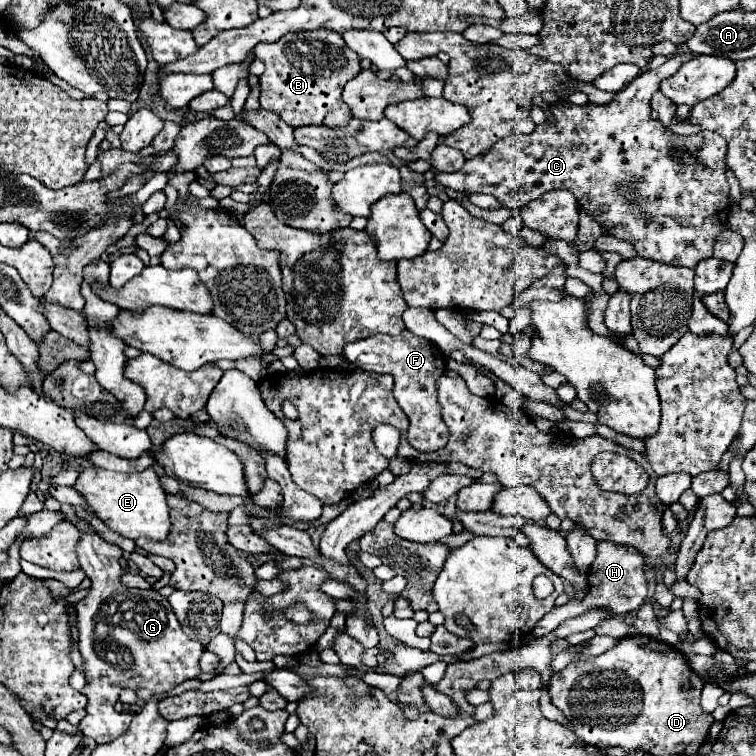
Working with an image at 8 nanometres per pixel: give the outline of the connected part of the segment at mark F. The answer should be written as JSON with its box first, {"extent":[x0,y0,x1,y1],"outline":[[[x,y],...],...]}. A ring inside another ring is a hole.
{"extent":[343,330,447,452],"outline":[[[403,330],[397,336],[379,334],[373,338],[363,338],[349,342],[343,350],[343,356],[361,370],[367,372],[383,372],[395,376],[395,400],[405,410],[411,426],[409,426],[409,442],[421,452],[439,450],[447,444],[447,426],[443,424],[441,408],[437,402],[437,378],[445,374],[447,362],[429,340],[413,336],[409,330]]]}

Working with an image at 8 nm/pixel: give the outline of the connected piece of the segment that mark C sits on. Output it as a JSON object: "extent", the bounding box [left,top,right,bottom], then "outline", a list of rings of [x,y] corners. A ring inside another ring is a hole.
{"extent":[435,56,729,268],"outline":[[[671,56],[663,66],[641,72],[629,86],[617,92],[617,96],[609,104],[591,102],[585,106],[577,106],[567,100],[561,100],[553,108],[553,114],[557,118],[555,126],[543,122],[531,134],[511,134],[493,144],[487,156],[475,156],[467,160],[465,166],[457,172],[439,172],[435,174],[435,180],[455,192],[493,194],[505,208],[511,210],[521,208],[523,204],[539,198],[549,190],[569,190],[575,194],[581,208],[589,210],[595,220],[603,228],[607,228],[609,234],[631,242],[637,254],[673,266],[695,268],[701,260],[713,256],[713,240],[721,230],[727,228],[729,184],[723,170],[723,156],[727,152],[727,144],[719,134],[709,130],[701,130],[690,136],[673,134],[659,120],[651,118],[649,106],[649,100],[653,92],[659,90],[661,80],[673,76],[679,66],[689,58],[693,56]],[[678,149],[687,150],[697,156],[699,164],[677,164],[669,152]]]}

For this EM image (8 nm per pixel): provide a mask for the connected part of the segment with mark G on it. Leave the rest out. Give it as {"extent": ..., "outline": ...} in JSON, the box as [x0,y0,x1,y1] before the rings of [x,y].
{"extent":[61,504,205,744],"outline":[[[61,504],[61,512],[69,520],[77,520],[87,526],[87,532],[81,532],[77,542],[79,564],[91,578],[91,590],[87,598],[75,604],[79,652],[85,660],[87,678],[87,688],[83,694],[89,698],[87,716],[79,722],[79,730],[95,742],[103,744],[121,736],[131,724],[131,716],[119,714],[113,708],[119,700],[121,688],[147,688],[155,690],[157,694],[169,694],[185,680],[193,680],[201,674],[199,658],[205,652],[205,646],[185,636],[181,622],[169,608],[169,600],[165,596],[121,584],[123,570],[119,566],[119,558],[123,550],[117,544],[109,544],[91,532],[89,522],[79,518],[71,504]]]}

